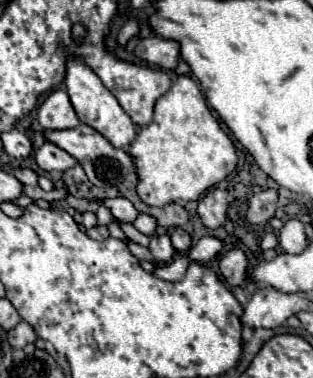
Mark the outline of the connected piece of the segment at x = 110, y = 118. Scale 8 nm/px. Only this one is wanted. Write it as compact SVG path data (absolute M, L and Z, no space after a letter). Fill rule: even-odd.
M68 57L64 83L66 83L66 91L68 91L68 97L70 97L72 105L74 105L74 111L78 115L78 119L82 123L90 125L92 129L96 129L98 133L102 133L114 147L128 149L130 143L136 137L136 127L134 127L132 119L120 107L120 103L116 101L116 97L102 85L102 81L96 77L96 73L84 63L84 59L80 59L80 57Z

